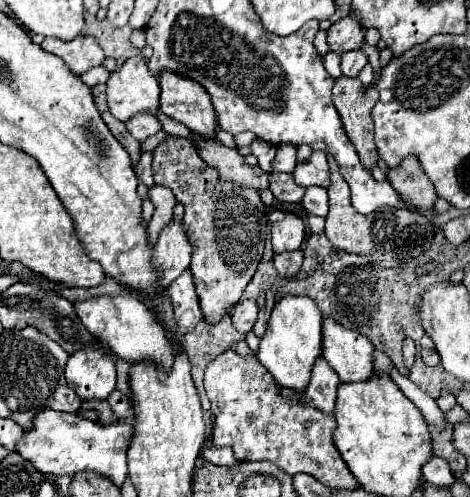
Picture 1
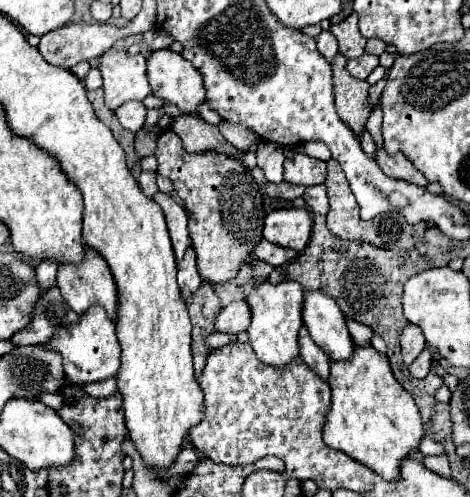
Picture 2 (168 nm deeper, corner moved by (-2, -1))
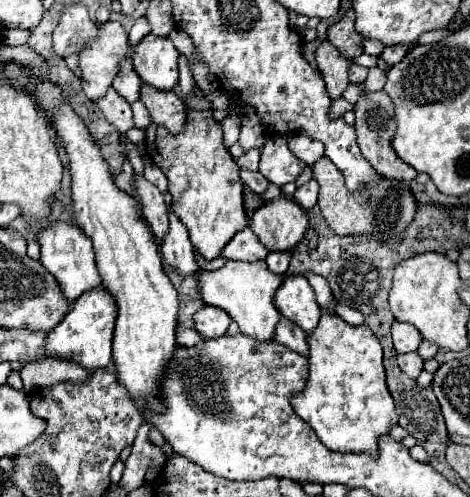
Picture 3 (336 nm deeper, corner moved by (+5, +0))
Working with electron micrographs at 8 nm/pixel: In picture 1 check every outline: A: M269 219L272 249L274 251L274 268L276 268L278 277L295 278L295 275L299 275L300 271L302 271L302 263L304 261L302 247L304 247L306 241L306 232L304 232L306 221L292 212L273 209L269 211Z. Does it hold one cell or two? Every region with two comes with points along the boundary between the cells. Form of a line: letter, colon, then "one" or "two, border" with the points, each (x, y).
A: two, border (301, 248), (282, 251), (274, 255)

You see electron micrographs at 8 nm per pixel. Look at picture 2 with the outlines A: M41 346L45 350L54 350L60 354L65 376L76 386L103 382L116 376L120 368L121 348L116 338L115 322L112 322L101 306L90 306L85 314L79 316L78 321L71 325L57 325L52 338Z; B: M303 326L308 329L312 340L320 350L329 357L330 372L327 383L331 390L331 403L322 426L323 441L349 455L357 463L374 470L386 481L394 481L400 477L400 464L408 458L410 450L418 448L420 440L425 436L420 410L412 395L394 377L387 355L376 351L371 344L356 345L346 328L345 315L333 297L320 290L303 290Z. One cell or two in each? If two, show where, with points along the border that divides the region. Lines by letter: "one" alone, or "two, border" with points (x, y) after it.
A: one
B: two, border (355, 344), (349, 358), (329, 359)

